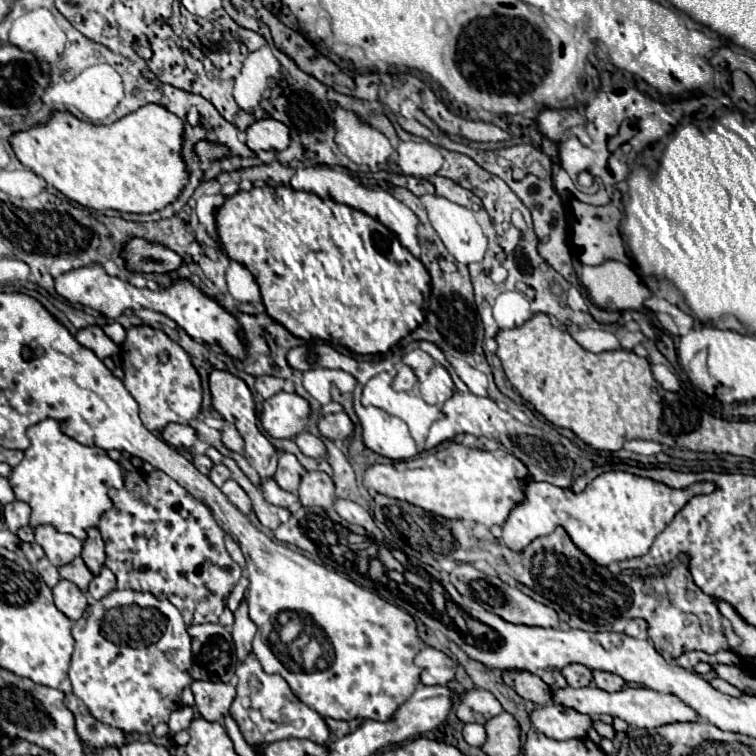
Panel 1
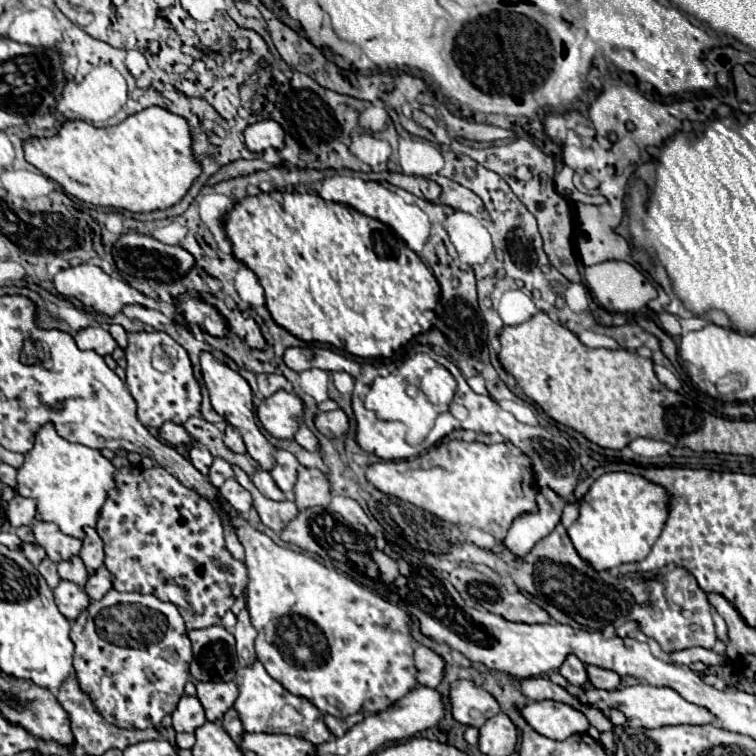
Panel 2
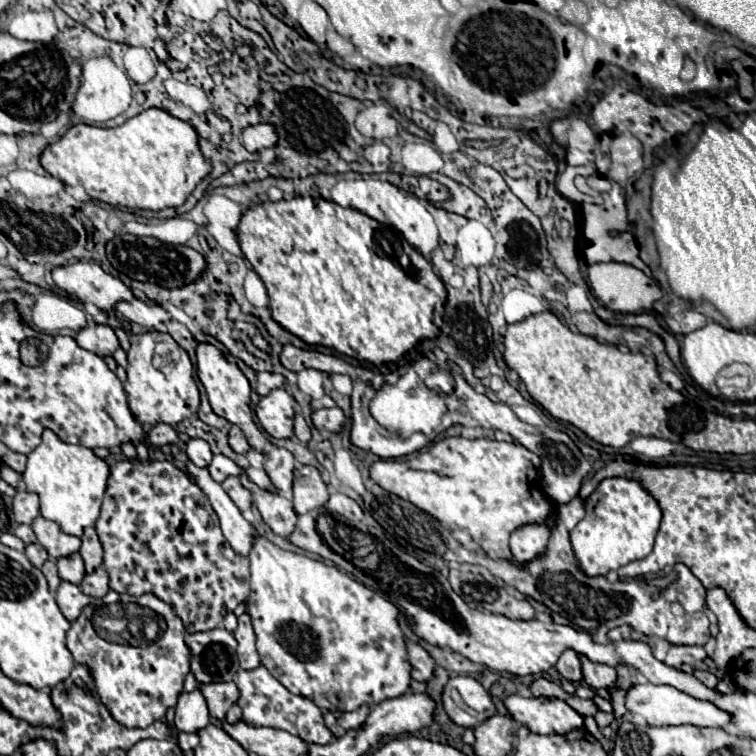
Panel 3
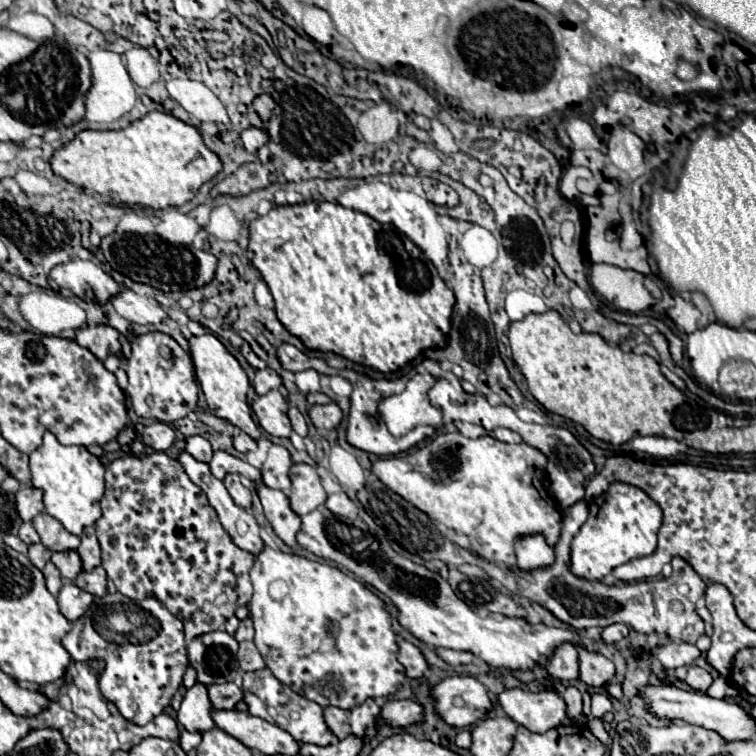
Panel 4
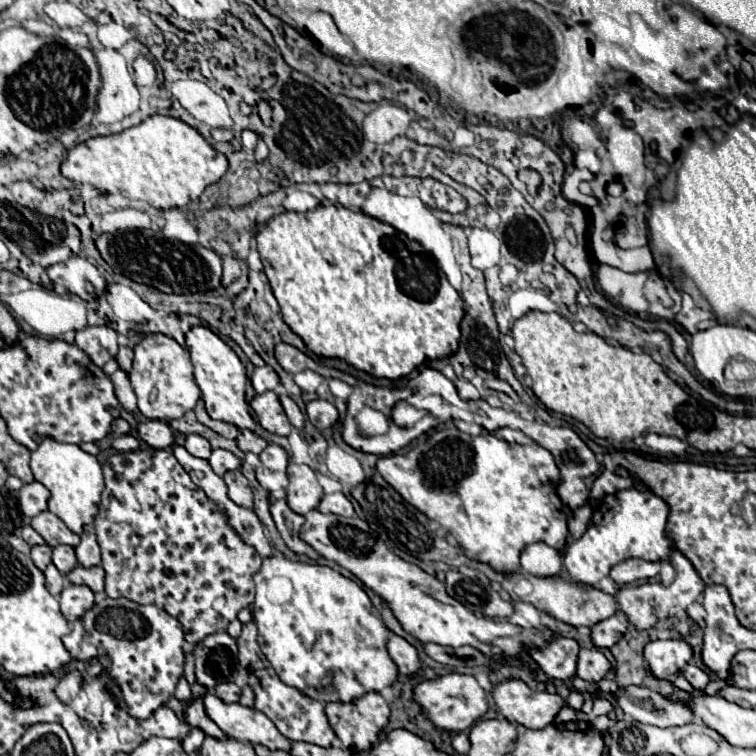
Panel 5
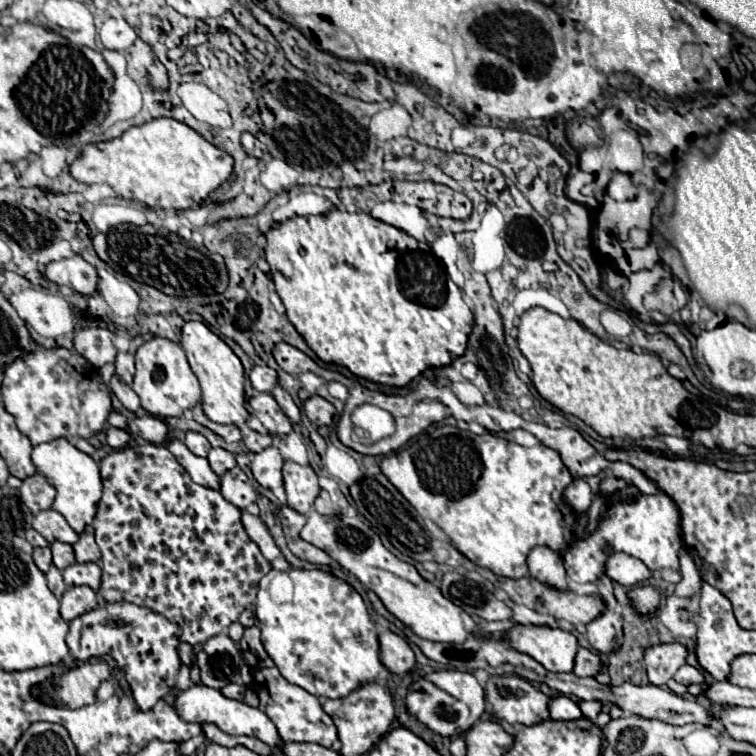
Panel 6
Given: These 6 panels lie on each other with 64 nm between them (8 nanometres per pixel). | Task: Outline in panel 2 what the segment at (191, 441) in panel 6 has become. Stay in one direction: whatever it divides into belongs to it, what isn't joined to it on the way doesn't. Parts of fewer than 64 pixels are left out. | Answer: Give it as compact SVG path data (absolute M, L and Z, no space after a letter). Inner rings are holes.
M192 444L188 454L190 454L190 462L194 464L194 468L206 476L208 468L212 464L212 454L208 452L208 448L202 448L200 444Z

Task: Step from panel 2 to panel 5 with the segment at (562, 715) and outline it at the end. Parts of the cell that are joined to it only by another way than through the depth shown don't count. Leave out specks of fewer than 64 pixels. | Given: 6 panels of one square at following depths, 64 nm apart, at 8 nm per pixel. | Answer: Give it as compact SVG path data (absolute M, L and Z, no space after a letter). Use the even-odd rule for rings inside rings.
M504 680L494 684L492 698L498 712L526 728L544 728L554 722L564 700L558 694L532 692L522 680Z

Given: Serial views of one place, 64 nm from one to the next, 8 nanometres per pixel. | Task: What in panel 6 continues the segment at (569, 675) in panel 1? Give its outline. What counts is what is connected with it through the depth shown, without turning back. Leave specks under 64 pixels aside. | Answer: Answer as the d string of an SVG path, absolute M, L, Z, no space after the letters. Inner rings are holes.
M514 624L506 632L508 632L506 642L514 650L532 656L536 662L544 664L546 670L572 672L574 656L578 650L578 642L572 632L524 624Z

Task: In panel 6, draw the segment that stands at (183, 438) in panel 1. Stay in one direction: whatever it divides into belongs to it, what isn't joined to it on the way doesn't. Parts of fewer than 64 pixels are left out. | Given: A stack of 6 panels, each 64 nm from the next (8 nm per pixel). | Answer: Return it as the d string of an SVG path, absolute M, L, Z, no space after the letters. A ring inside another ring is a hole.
M134 416L132 420L128 420L128 432L138 436L140 432L140 438L148 440L148 442L154 442L154 444L162 444L166 442L166 436L168 436L168 428L164 424L164 420L156 418L156 416Z

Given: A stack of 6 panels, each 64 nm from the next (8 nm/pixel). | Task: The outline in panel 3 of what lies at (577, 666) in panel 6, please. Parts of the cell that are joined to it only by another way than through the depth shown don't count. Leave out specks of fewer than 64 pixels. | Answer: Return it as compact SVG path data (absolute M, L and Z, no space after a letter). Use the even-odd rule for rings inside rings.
M580 656L582 660L582 674L584 674L584 682L594 688L612 688L616 682L616 668L608 668L608 664L592 664L592 660L584 660L584 656Z

